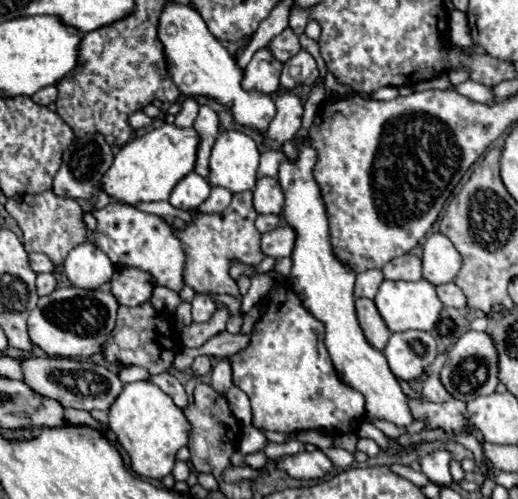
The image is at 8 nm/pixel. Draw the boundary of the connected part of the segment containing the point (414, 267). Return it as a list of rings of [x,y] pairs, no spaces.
[[[402,255],[382,267],[384,279],[388,281],[420,281],[422,279],[422,263],[414,255]]]

